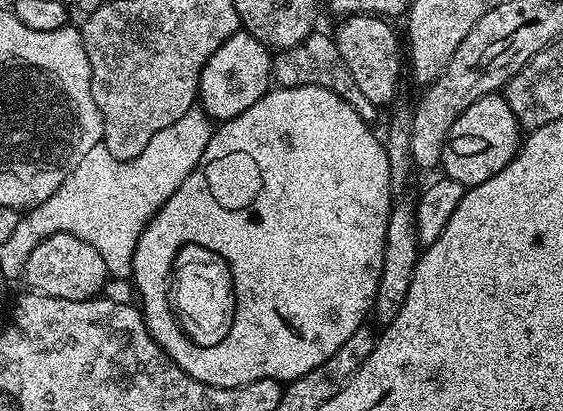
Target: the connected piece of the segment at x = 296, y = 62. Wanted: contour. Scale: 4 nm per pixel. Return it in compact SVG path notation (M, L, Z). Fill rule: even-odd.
M315 31L307 37L303 44L283 49L277 53L272 60L273 81L283 88L293 88L294 86L316 85L338 94L344 101L349 102L358 110L359 116L366 122L373 123L374 118L380 112L379 107L366 98L354 81L354 76L346 70L342 60L341 52L337 48L335 39L328 33L322 34Z

